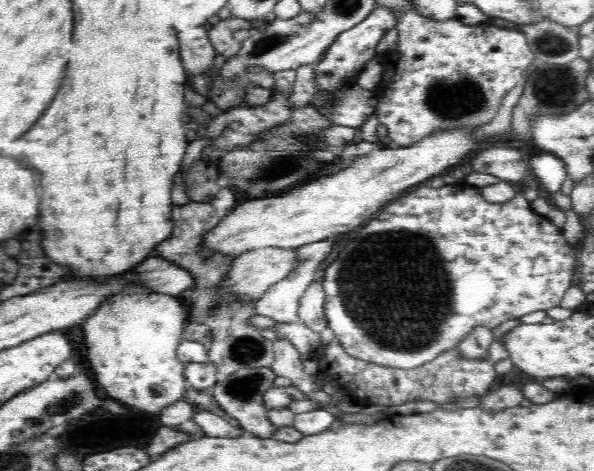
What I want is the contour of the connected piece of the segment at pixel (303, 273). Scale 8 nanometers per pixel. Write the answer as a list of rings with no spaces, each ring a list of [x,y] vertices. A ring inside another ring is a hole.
[[[326,239],[298,248],[297,266],[288,277],[278,281],[278,284],[270,287],[267,293],[256,301],[255,311],[257,314],[268,316],[275,322],[280,323],[290,323],[297,320],[299,299],[303,297],[306,289],[315,281],[316,271],[320,269],[320,265],[324,263],[332,249],[334,249],[334,239]]]

